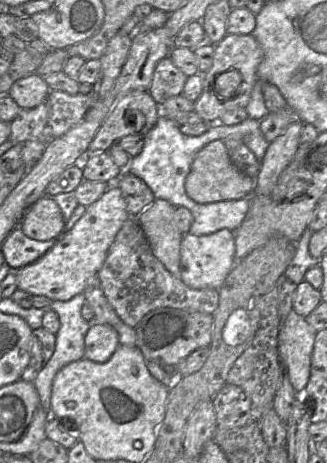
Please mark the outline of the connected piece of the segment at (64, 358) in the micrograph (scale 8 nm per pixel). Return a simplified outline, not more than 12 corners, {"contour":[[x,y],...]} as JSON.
{"contour":[[86,299],[52,301],[58,314],[55,351],[32,375],[41,405],[51,411],[54,377],[84,357],[91,327],[81,314]]}

